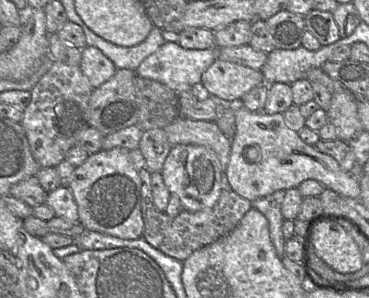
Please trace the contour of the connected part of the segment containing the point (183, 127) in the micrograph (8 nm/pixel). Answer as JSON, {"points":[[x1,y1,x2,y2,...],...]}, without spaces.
{"points":[[178,117,164,130,172,147,198,145,214,151,221,173,225,174,230,159,231,140,219,130,215,122]]}

